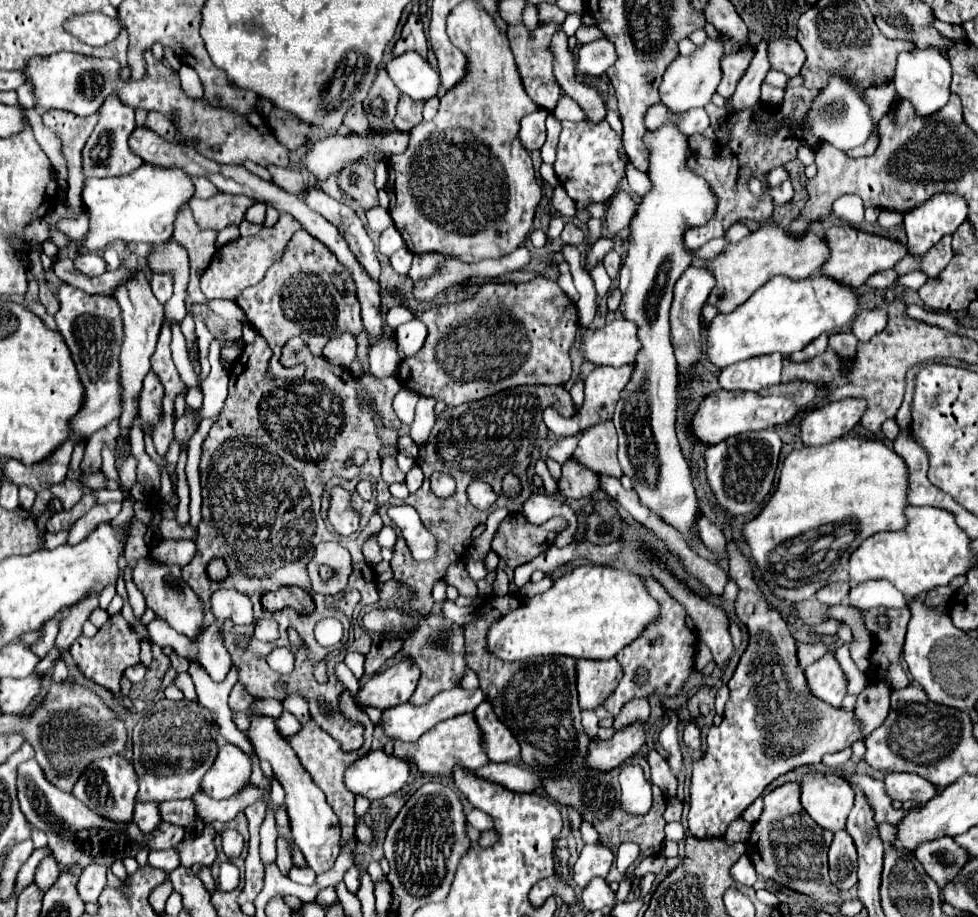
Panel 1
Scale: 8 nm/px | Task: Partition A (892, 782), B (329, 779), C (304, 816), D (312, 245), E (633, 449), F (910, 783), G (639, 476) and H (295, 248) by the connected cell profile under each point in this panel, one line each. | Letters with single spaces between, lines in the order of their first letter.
A F
B
C
D H
E G

